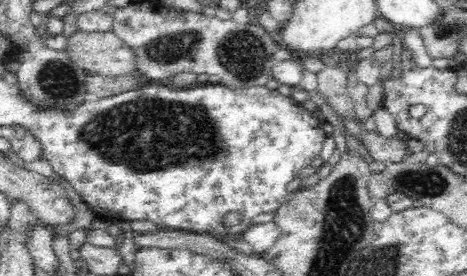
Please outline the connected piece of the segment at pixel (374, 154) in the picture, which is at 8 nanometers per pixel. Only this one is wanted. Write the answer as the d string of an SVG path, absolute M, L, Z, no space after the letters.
M363 127L363 131L365 133L361 135L359 143L365 145L371 159L381 161L381 163L397 163L397 161L403 161L409 157L407 143L403 143L399 137L387 139L377 131L367 131L365 127Z

